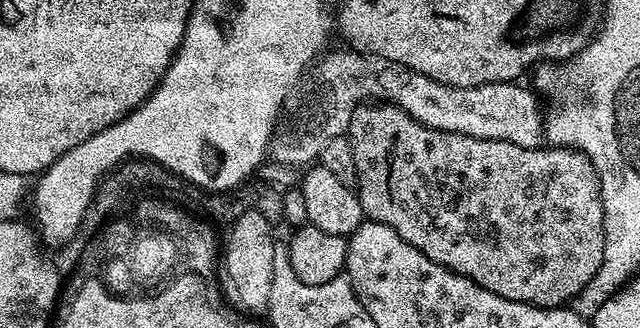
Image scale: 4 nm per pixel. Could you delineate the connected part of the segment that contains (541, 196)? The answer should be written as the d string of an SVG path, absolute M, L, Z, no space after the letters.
M387 103L357 105L349 116L346 136L350 143L350 151L354 151L355 188L364 208L365 218L390 227L403 241L422 251L422 255L426 255L434 263L454 273L463 273L474 283L486 287L486 291L502 295L511 301L521 301L527 305L541 307L560 307L571 302L584 290L586 283L594 279L604 254L604 200L600 197L600 181L596 177L596 168L584 153L571 147L527 149L508 141L478 139L447 133L441 129L431 129L418 123L397 105Z

